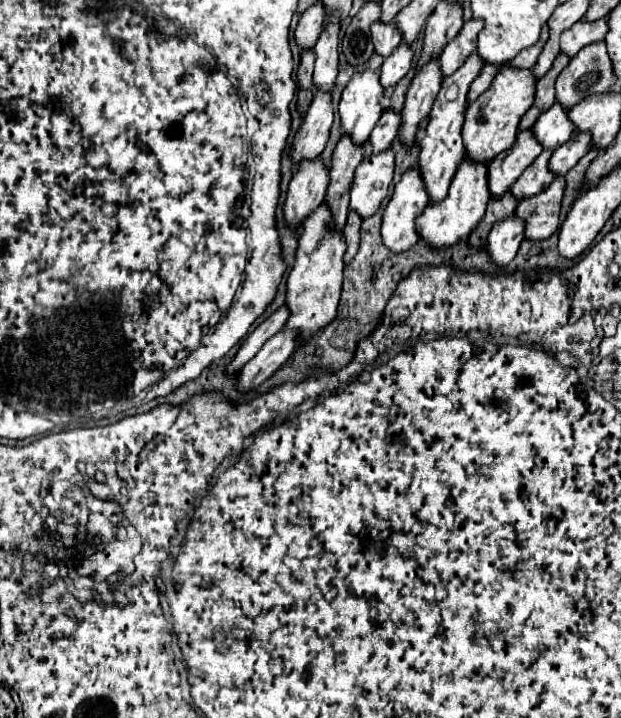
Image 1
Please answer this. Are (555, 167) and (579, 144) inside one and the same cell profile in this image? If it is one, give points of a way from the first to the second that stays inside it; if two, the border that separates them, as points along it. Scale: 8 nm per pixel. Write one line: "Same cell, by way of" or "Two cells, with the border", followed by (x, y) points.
Same cell, by way of (562, 166)

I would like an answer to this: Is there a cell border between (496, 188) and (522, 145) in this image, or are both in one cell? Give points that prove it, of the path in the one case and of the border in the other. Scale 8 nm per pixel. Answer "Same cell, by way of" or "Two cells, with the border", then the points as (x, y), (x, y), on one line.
Same cell, by way of (502, 180)

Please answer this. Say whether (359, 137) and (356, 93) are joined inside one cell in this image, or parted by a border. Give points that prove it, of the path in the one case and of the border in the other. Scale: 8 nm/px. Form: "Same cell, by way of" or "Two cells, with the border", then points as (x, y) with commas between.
Same cell, by way of (363, 121)

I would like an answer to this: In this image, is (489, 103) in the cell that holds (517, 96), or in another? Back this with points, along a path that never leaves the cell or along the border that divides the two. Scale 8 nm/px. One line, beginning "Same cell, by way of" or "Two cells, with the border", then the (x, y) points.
Same cell, by way of (503, 101)

